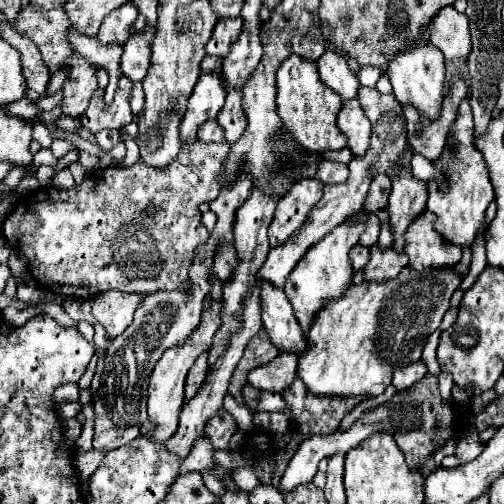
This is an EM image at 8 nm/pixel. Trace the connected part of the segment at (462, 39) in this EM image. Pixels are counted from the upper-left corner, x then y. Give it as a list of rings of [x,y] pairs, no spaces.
[[[454,6],[442,8],[428,26],[430,42],[442,50],[446,60],[466,58],[470,54],[470,30],[466,14]]]

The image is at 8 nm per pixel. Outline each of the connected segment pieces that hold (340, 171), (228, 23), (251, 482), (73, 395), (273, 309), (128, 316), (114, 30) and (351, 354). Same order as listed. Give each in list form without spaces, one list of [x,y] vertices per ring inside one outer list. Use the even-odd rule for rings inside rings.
[[[322,160],[316,172],[316,180],[320,180],[322,184],[342,184],[346,178],[348,178],[348,166],[340,162]]]
[[[236,16],[236,18],[220,18],[214,32],[212,32],[212,38],[208,40],[206,44],[206,54],[216,54],[216,56],[226,56],[232,42],[236,40],[236,34],[240,34],[242,30],[242,18]]]
[[[252,468],[234,470],[234,472],[232,472],[232,478],[234,478],[234,482],[236,482],[242,490],[246,490],[246,492],[252,492],[256,486],[260,486],[260,480],[256,478],[256,474],[254,474]]]
[[[64,384],[60,386],[60,390],[56,390],[56,402],[76,402],[80,396],[80,388],[78,384]]]
[[[260,280],[260,304],[262,304],[262,322],[268,330],[272,344],[284,352],[302,354],[304,338],[300,338],[300,324],[292,314],[292,304],[288,302],[282,288],[276,288],[268,280]]]
[[[120,290],[102,292],[92,298],[92,314],[104,324],[108,338],[114,338],[132,324],[132,316],[144,298],[144,294],[126,294]]]
[[[134,4],[130,6],[120,6],[120,10],[114,10],[108,18],[104,18],[100,32],[98,32],[98,40],[106,46],[112,44],[124,44],[132,34],[132,24],[138,18],[138,10]]]
[[[402,268],[398,278],[388,282],[362,282],[360,286],[350,284],[344,296],[328,302],[316,322],[312,324],[308,344],[310,348],[298,358],[298,378],[304,382],[306,390],[320,398],[358,398],[370,400],[380,396],[392,382],[392,374],[402,364],[418,362],[424,350],[426,338],[440,326],[442,316],[450,306],[452,294],[458,290],[462,278],[454,274],[452,268],[430,268],[416,272],[412,268]]]

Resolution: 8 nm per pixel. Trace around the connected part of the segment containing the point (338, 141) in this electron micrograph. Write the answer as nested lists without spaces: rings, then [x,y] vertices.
[[[292,54],[280,64],[276,78],[278,78],[278,98],[276,98],[278,114],[282,118],[284,128],[294,136],[294,140],[310,152],[344,148],[346,136],[336,126],[336,116],[342,108],[342,98],[320,82],[320,76],[316,74],[316,62]]]

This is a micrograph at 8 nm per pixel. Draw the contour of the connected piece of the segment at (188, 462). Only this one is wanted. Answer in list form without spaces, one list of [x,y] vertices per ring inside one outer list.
[[[202,434],[200,438],[196,438],[196,442],[192,446],[192,452],[182,462],[180,474],[186,474],[186,472],[200,472],[200,474],[204,474],[204,472],[216,470],[216,468],[220,468],[220,466],[214,462],[212,442],[208,440],[206,434]]]

